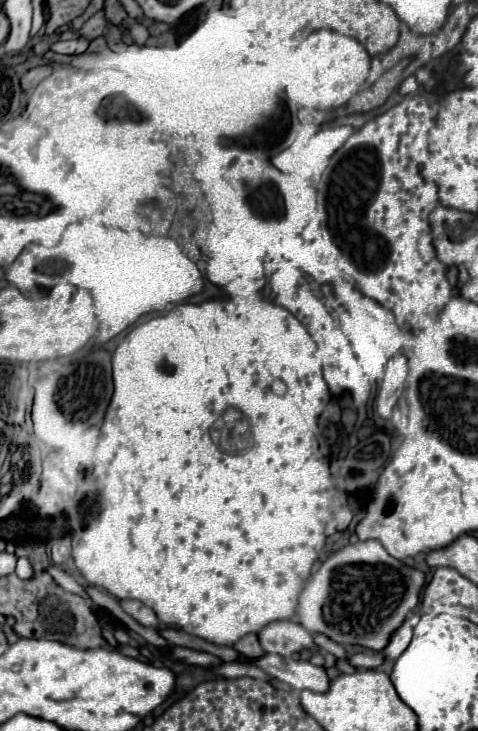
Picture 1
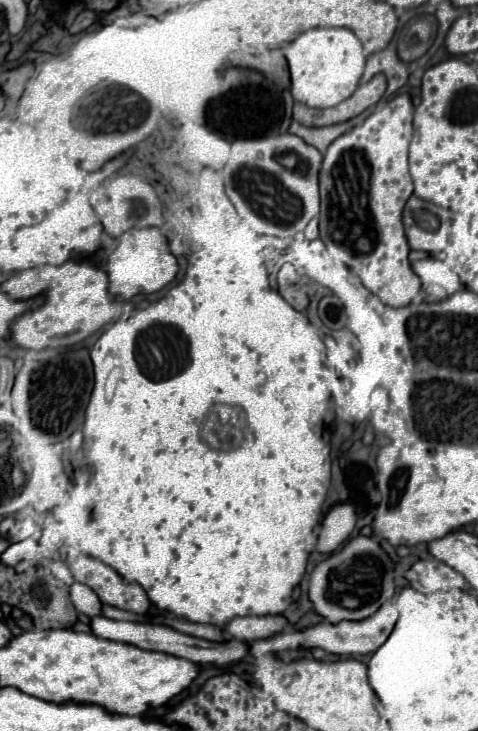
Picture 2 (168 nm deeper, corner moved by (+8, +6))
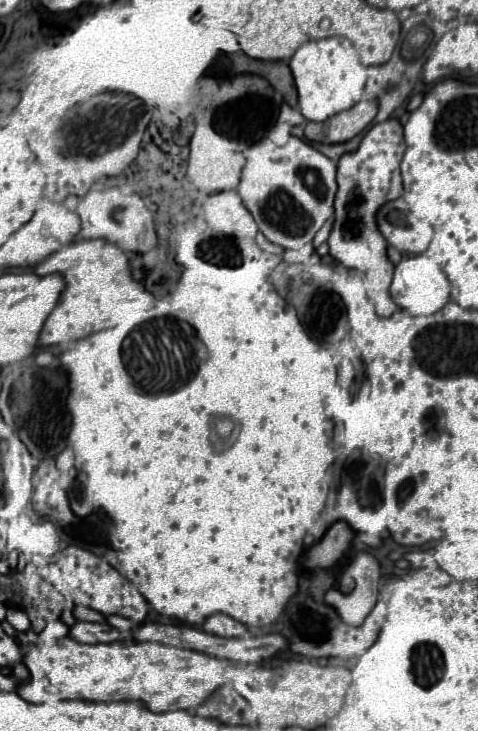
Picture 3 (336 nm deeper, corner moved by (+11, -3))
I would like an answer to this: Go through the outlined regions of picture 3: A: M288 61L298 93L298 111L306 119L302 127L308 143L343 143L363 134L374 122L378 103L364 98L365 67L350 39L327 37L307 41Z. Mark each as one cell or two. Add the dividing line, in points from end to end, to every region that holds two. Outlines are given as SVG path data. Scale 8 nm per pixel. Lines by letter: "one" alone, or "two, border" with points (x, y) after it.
A: two, border (364, 98), (329, 118), (306, 122)

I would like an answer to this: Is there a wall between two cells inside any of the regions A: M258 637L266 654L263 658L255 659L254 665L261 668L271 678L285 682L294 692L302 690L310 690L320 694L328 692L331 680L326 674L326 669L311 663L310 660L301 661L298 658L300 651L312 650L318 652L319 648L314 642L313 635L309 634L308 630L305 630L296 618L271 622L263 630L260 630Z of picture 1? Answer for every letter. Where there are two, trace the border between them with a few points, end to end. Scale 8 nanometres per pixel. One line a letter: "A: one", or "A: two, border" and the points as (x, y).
A: two, border (266, 653), (277, 653), (285, 657), (297, 657)

